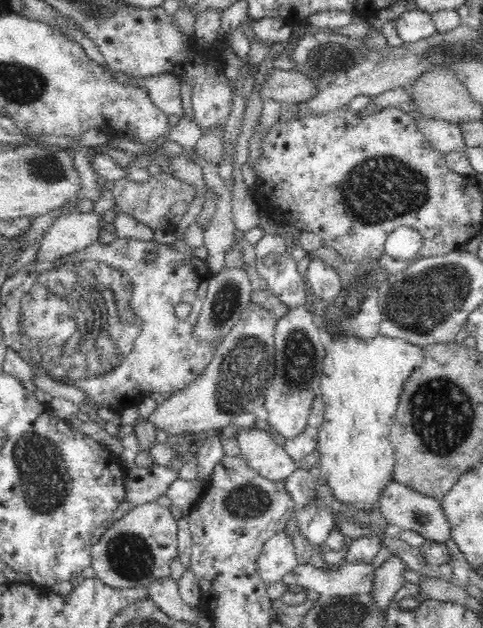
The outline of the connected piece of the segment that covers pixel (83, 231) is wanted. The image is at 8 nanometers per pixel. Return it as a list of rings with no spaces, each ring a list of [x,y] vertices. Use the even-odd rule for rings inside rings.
[[[79,209],[74,213],[61,214],[41,238],[35,260],[40,262],[58,262],[58,260],[66,255],[81,252],[84,248],[99,240],[99,234],[101,234],[103,225],[101,216],[93,213],[93,211],[83,213]]]

